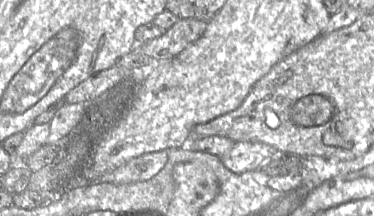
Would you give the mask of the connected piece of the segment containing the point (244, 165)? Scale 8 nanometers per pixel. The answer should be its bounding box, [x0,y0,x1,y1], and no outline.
[220,142,275,174]

